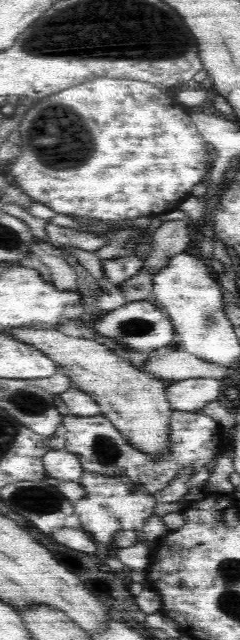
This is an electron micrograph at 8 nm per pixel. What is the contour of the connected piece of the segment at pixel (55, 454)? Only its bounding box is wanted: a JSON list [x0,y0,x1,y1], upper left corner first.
[42,449,85,482]

